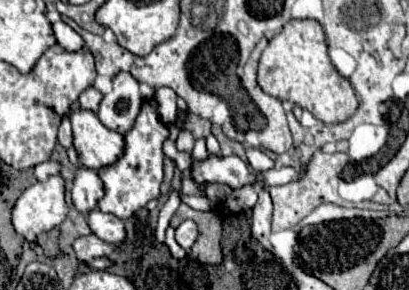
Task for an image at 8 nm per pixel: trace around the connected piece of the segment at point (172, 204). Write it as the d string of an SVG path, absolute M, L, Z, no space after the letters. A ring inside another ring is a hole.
M172 191L169 194L168 200L161 208L157 221L155 236L156 240L160 241L160 243L164 243L164 239L166 239L165 232L169 227L172 216L177 211L180 204L180 193L178 191Z

